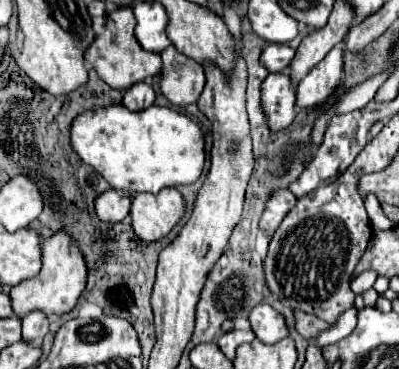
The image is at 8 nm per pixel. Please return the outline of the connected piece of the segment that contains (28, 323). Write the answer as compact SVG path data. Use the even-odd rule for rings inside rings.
M33 311L21 319L21 335L23 341L27 343L41 343L47 331L49 331L49 317L45 317L39 311Z

